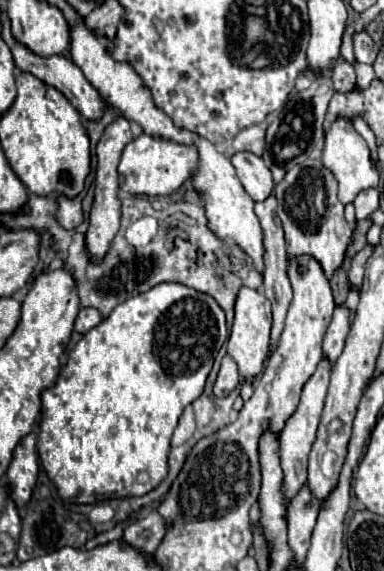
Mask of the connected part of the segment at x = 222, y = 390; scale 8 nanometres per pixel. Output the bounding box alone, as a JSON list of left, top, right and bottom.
[213,355,239,397]

